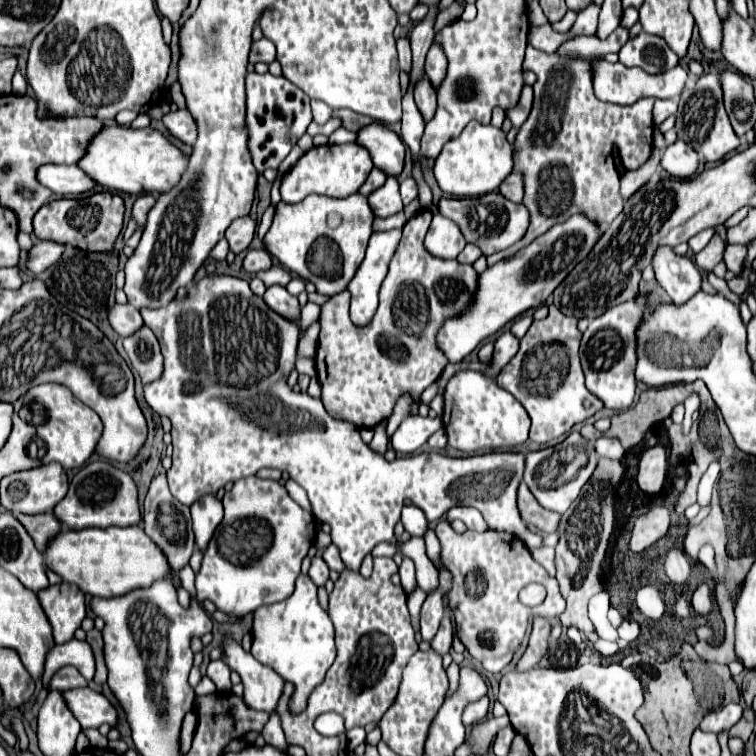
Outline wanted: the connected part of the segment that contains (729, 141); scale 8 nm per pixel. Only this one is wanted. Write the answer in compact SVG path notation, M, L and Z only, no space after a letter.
M702 75L694 87L688 87L682 91L678 111L676 111L676 133L678 133L678 139L688 143L698 155L702 155L710 163L722 161L724 155L728 155L740 145L740 139L732 131L730 119L722 105L718 75Z

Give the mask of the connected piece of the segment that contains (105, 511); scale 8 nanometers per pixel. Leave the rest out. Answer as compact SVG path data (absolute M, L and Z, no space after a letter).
M98 459L84 465L70 483L68 495L54 507L54 515L60 517L64 525L70 529L86 529L86 527L130 527L142 521L138 507L138 491L134 479L114 467L110 461Z

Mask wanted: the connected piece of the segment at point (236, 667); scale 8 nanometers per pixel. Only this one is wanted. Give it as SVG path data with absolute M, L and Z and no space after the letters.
M232 639L224 645L224 661L232 671L240 673L244 686L243 699L249 707L272 711L278 703L278 697L284 687L284 679L272 671L270 667L258 663L252 653L244 651L242 645L234 643Z

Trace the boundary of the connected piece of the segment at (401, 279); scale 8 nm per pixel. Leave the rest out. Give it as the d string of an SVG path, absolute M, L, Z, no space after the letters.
M428 209L406 221L402 239L390 261L390 271L380 289L380 307L368 327L350 323L351 295L348 290L322 305L322 329L314 361L322 385L324 407L336 419L372 429L390 417L392 407L402 393L412 391L420 395L448 365L436 337L448 319L460 317L470 307L478 289L478 273L472 265L428 253L424 237L430 221L432 213Z

